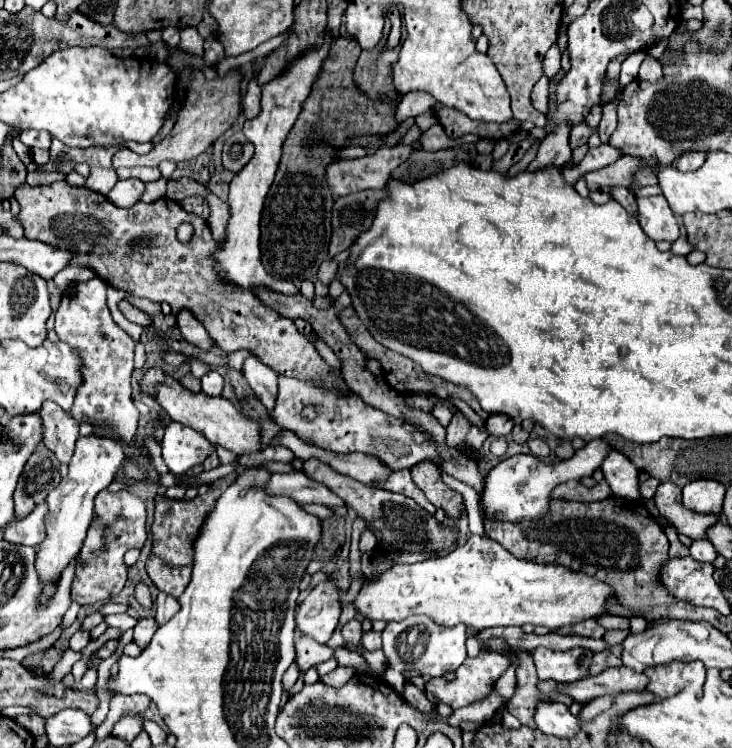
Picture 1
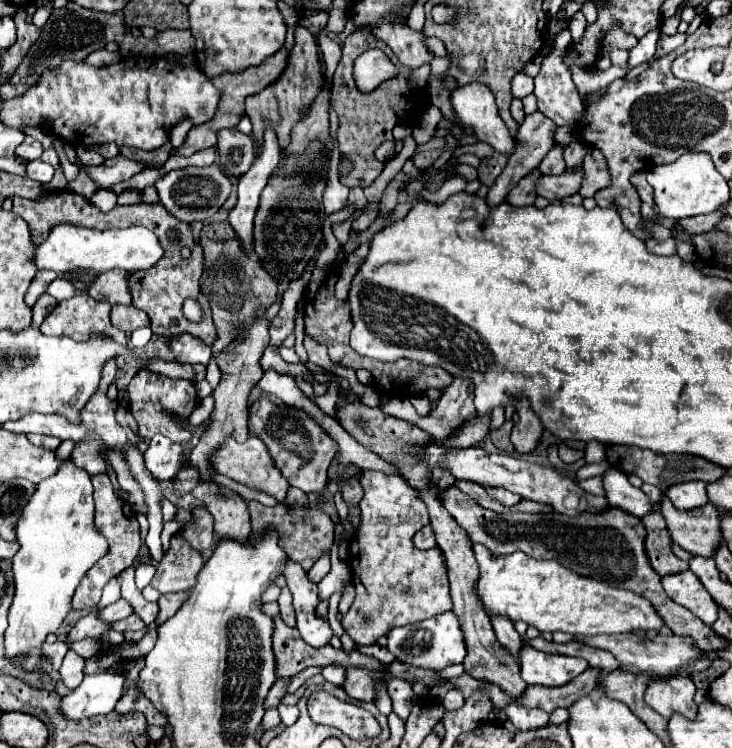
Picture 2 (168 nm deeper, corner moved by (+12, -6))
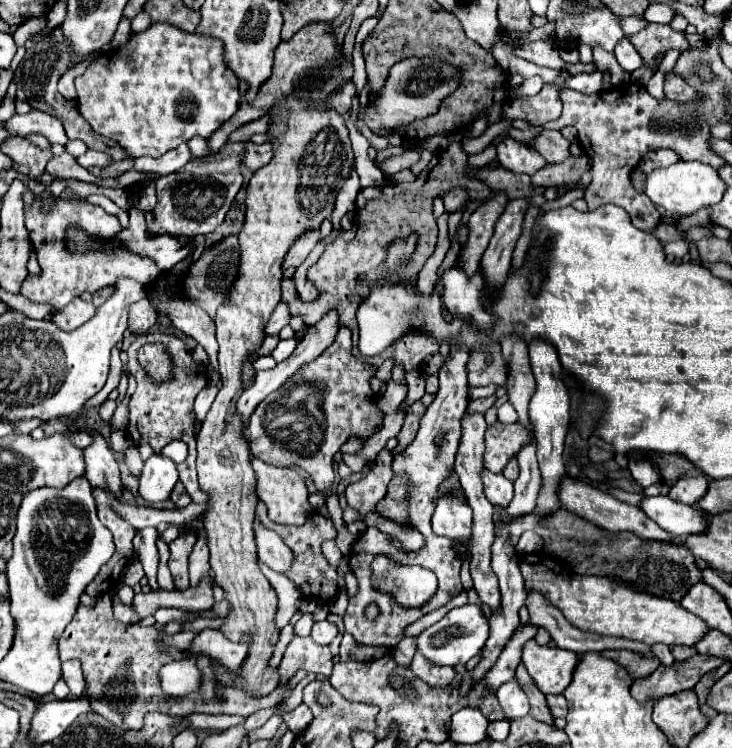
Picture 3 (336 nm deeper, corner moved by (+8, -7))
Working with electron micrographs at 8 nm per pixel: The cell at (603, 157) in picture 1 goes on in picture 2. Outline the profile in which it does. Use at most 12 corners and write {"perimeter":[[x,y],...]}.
{"perimeter":[[580,141],[564,147],[564,161],[570,169],[580,167],[586,149]]}

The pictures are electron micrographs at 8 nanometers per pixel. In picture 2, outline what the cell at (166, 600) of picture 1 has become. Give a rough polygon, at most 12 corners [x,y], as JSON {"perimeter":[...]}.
{"perimeter":[[186,591],[162,595],[156,623],[162,625],[188,597]]}

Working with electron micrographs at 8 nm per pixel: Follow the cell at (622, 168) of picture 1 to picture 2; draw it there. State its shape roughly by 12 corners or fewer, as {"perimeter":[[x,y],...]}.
{"perimeter":[[582,171],[542,175],[536,195],[554,201],[578,193]]}

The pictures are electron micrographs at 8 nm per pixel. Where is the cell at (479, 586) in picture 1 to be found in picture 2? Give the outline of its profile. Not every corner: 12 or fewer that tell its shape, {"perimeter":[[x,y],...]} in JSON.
{"perimeter":[[474,545],[488,613],[542,633],[660,631],[628,589]]}

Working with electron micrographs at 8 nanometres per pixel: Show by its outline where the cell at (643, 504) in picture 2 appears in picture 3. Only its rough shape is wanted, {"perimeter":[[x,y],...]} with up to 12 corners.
{"perimeter":[[668,496],[638,508],[676,538],[704,530],[698,508]]}

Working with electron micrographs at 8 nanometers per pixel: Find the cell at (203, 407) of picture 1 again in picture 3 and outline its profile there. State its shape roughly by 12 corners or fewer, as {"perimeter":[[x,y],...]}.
{"perimeter":[[250,466],[258,498],[280,524],[300,524],[312,512],[304,476],[268,466]]}

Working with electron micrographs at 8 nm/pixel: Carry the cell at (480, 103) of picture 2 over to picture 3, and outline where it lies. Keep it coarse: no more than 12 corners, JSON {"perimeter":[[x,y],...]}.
{"perimeter":[[504,136],[498,162],[530,176],[546,164],[538,150]]}

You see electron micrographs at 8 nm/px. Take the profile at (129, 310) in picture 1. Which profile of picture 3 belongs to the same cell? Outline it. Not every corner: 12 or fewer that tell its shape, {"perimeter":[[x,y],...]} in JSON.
{"perimeter":[[148,298],[128,310],[128,330],[146,334],[156,324],[156,310]]}

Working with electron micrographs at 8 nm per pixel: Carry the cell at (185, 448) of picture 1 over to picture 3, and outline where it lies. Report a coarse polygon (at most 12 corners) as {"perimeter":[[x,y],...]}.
{"perimeter":[[152,454],[144,462],[138,494],[148,504],[170,496],[174,460]]}

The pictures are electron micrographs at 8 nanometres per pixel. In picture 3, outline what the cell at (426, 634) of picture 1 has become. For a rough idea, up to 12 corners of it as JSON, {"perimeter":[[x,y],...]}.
{"perimeter":[[452,608],[416,636],[436,666],[466,666],[488,640],[480,608]]}

